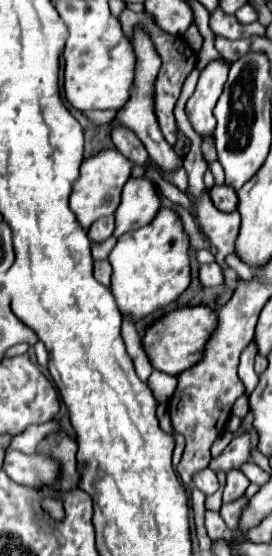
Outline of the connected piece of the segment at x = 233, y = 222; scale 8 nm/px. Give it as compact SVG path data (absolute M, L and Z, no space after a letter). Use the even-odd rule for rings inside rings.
M208 190L200 196L200 198L192 198L196 212L198 212L198 222L204 228L206 236L210 238L210 242L218 248L220 256L232 254L236 250L236 238L238 238L238 230L240 230L240 214L232 212L220 212L210 196Z

